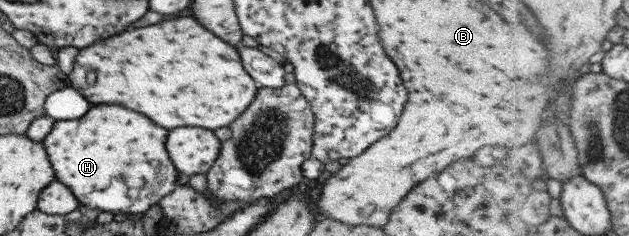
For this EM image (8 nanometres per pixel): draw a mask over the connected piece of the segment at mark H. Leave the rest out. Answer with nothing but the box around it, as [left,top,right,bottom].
[43,105,177,213]

